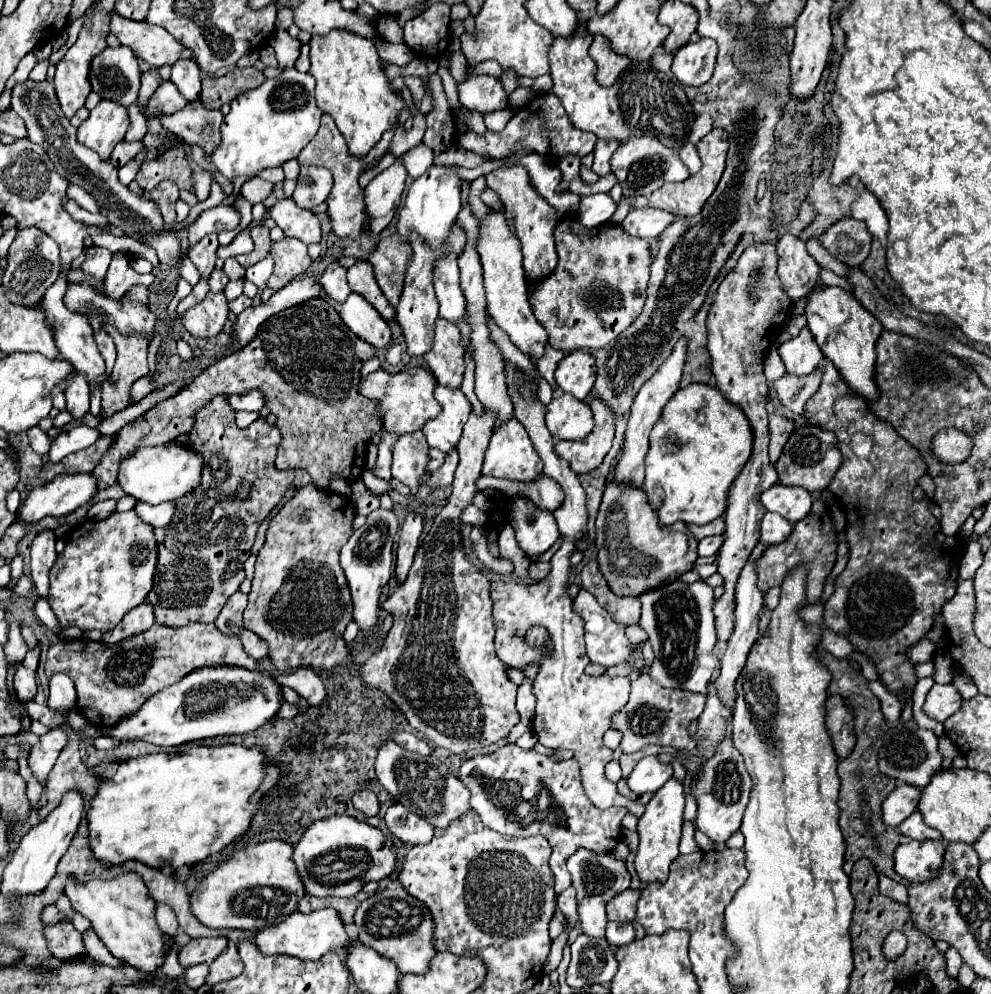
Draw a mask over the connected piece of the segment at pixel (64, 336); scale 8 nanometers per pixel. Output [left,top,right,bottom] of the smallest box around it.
[36,272,104,382]

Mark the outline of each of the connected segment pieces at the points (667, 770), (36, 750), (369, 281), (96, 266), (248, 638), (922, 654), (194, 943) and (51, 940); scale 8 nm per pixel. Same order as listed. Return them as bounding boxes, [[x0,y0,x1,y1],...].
[[626,756,672,794],[28,728,66,784],[346,260,396,320],[82,248,112,284],[238,628,268,660],[908,638,936,664],[178,936,228,968],[44,922,86,960]]

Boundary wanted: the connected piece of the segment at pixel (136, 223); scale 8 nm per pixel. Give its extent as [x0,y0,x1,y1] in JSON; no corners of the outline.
[10,80,184,266]

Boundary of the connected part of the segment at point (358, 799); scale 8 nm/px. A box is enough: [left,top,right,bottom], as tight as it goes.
[352,790,378,816]

